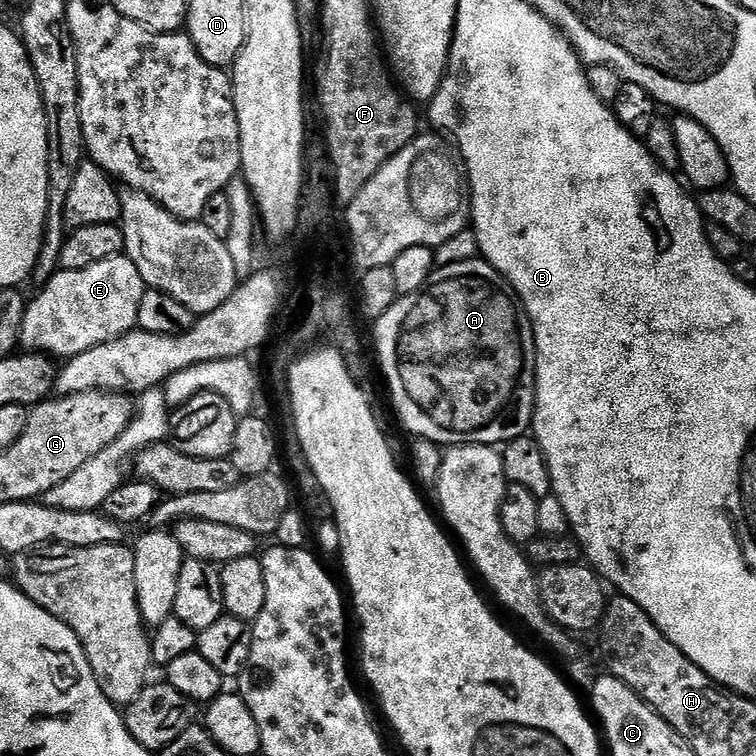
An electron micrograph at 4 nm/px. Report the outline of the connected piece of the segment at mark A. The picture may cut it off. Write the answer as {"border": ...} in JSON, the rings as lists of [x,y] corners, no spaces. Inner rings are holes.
{"border":[[[477,258],[458,262],[454,266],[445,268],[437,267],[432,273],[432,279],[428,281],[421,292],[415,292],[409,296],[400,296],[374,322],[376,328],[376,352],[380,355],[380,368],[388,379],[388,388],[392,391],[392,404],[400,415],[400,420],[413,433],[413,437],[422,440],[433,440],[441,446],[455,446],[457,444],[490,444],[503,446],[509,440],[525,435],[532,428],[532,420],[536,414],[536,339],[532,329],[532,320],[526,314],[524,303],[520,296],[510,286],[510,282],[494,266],[490,266],[487,260]]]}

